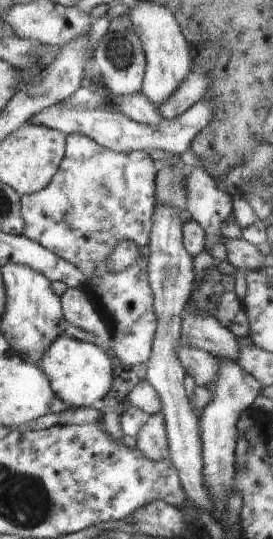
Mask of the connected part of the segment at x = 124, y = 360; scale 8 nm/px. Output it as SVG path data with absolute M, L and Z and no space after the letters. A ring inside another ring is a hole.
M80 133L66 135L65 155L46 188L40 192L22 195L21 213L24 219L23 235L38 242L50 252L56 253L66 262L78 267L95 287L93 296L99 302L92 302L99 317L110 328L113 336L111 354L118 357L123 367L146 364L157 329L154 310L154 295L147 277L147 258L149 255L149 234L153 225L155 205L155 176L158 162L147 151L117 153L105 149L89 136ZM121 241L132 241L139 248L134 274L120 274L108 269L108 256Z

